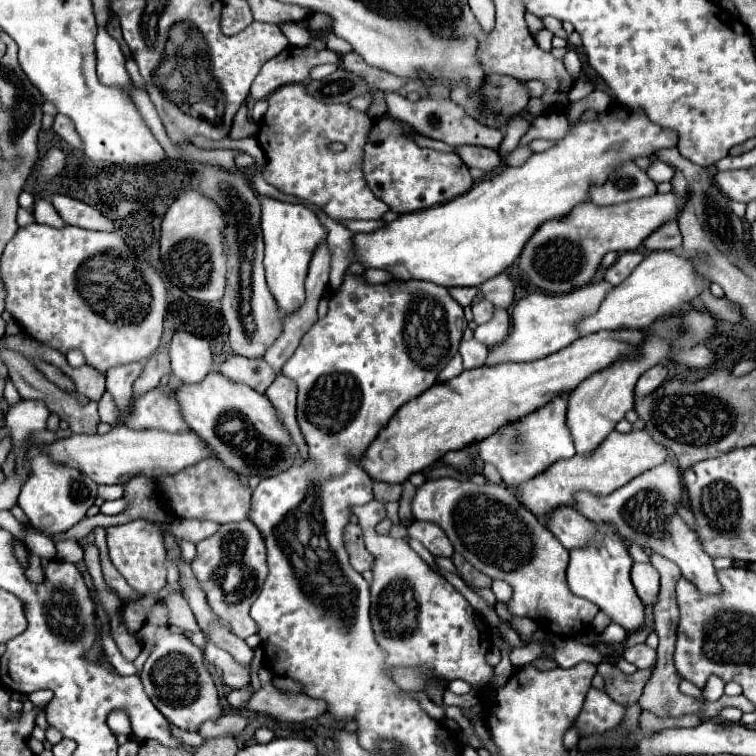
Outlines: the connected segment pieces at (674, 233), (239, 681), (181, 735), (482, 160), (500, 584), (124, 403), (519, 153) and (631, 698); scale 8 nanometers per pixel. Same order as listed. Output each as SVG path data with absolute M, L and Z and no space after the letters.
M667 223L661 229L657 229L653 235L649 235L645 239L645 247L651 251L681 247L681 231L679 231L677 223Z
M207 643L207 647L205 647L205 659L221 673L225 685L229 685L233 689L241 689L241 687L249 685L251 671L245 665L237 663L227 651L221 651L217 645Z
M173 724L170 726L170 731L177 739L181 739L185 745L203 745L203 741L205 741L205 739L203 739L199 733L181 730Z
M465 145L465 147L459 147L457 151L459 151L459 157L463 159L463 163L467 167L477 167L477 169L481 169L485 173L491 173L501 165L499 153L493 151L493 149L487 149L487 147Z
M493 581L491 591L495 593L497 601L501 601L501 603L509 603L509 599L511 599L511 587L509 587L505 581Z
M129 363L121 367L113 367L107 371L107 391L113 395L117 409L125 413L129 409L133 383L141 375L143 365L141 363Z
M517 147L515 151L505 153L503 157L505 157L505 163L507 163L507 165L513 165L513 167L515 167L515 165L525 163L529 155L531 155L531 149L529 149L529 147Z
M601 663L597 669L599 669L599 675L605 679L607 695L613 697L619 705L633 705L641 697L645 683L651 679L655 665L651 669L635 671L633 675L619 673L617 667L613 667L611 663Z

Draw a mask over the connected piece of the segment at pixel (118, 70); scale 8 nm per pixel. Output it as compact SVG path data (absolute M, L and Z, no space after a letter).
M99 27L97 31L97 75L101 83L119 85L129 91L131 79L125 69L125 57L119 43L105 31L105 27Z

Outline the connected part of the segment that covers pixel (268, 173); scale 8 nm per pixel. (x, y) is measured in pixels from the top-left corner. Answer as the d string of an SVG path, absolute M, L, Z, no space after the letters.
M299 83L279 87L267 101L269 109L261 121L257 139L267 159L261 175L269 185L285 195L317 205L333 221L381 219L389 211L389 207L369 191L361 175L361 153L369 127L373 125L367 113L355 111L347 103L321 103Z

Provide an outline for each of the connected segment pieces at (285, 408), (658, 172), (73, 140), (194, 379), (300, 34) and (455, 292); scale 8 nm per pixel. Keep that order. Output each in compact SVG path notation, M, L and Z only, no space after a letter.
M279 375L271 385L269 389L265 391L265 395L269 397L269 401L277 407L285 427L289 429L293 441L297 441L297 447L301 451L301 457L307 459L307 445L303 441L303 435L299 431L299 425L295 421L295 397L297 397L297 385L285 377L285 375Z
M653 161L653 165L649 167L647 175L655 181L655 183L661 183L661 181L671 181L673 179L673 169L661 161Z
M57 115L57 117L55 117L53 131L55 131L63 141L67 141L71 147L77 147L77 149L81 147L81 143L79 143L79 135L75 133L75 127L73 127L71 121L65 119L63 115Z
M177 331L169 345L169 359L173 377L183 383L201 383L211 371L211 349L209 343L193 333Z
M281 23L279 27L287 35L289 43L295 45L295 47L305 47L305 45L311 45L311 41L313 41L313 33L307 27L303 27L303 25L297 25L297 23Z
M453 287L453 289L449 289L449 293L459 305L467 307L467 305L471 305L471 301L477 295L477 287Z

